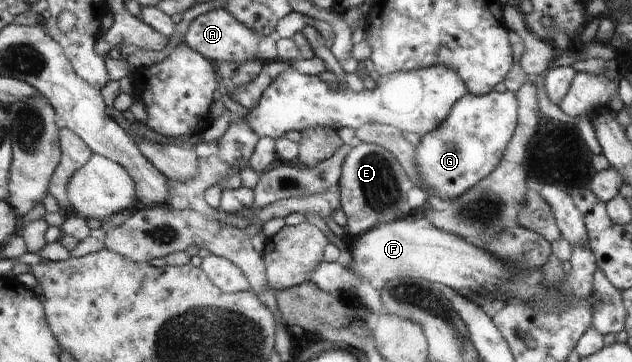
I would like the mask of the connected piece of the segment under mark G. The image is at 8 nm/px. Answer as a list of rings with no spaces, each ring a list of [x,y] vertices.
[[[493,90],[492,93],[484,94],[484,96],[466,94],[453,107],[452,112],[442,125],[421,136],[420,144],[415,146],[415,168],[421,180],[421,189],[428,198],[432,196],[432,198],[440,198],[440,200],[453,200],[456,197],[463,197],[482,178],[488,177],[496,170],[517,130],[516,108],[520,108],[517,96],[508,90],[504,90],[504,92]]]

